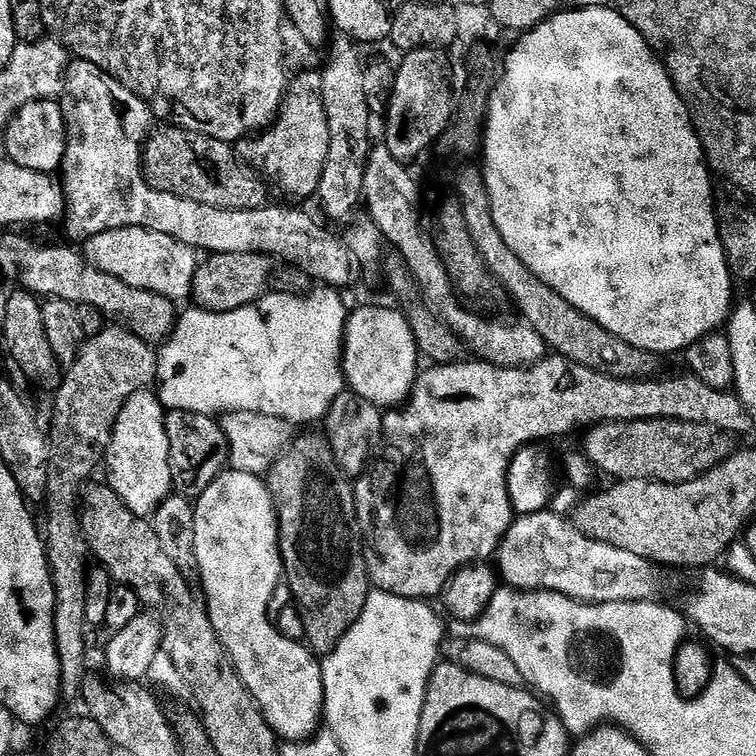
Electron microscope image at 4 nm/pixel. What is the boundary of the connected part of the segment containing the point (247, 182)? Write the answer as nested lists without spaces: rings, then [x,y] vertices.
[[[160,126],[160,129],[153,129],[147,136],[143,146],[138,146],[136,148],[136,158],[141,161],[142,176],[145,185],[155,191],[157,194],[162,196],[171,197],[177,201],[189,204],[196,204],[198,206],[204,206],[203,209],[219,211],[239,211],[248,212],[257,209],[261,204],[259,204],[262,198],[262,187],[264,187],[264,181],[262,180],[262,170],[254,165],[254,162],[250,159],[246,159],[243,156],[238,156],[235,149],[228,143],[218,141],[213,137],[206,139],[205,136],[198,135],[196,132],[186,131],[183,128],[178,128],[175,126]]]

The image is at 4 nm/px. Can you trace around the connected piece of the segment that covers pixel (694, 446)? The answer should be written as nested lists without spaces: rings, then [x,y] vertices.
[[[663,417],[654,420],[635,420],[632,423],[599,424],[589,429],[585,435],[586,449],[584,454],[595,469],[600,469],[612,476],[611,479],[652,480],[662,484],[684,484],[696,480],[731,455],[731,440],[727,433],[705,424],[686,423],[679,420],[665,420]]]

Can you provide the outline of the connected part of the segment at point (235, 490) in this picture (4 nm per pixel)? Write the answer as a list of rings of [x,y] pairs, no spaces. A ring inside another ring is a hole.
[[[225,470],[220,473],[220,477],[205,490],[202,495],[195,501],[195,512],[193,514],[194,526],[194,550],[196,551],[197,568],[199,569],[199,587],[204,587],[203,599],[206,601],[206,609],[208,617],[212,621],[213,630],[216,632],[217,638],[227,652],[229,660],[231,660],[237,675],[240,676],[241,682],[245,686],[245,690],[249,692],[255,704],[264,716],[266,723],[273,729],[277,737],[284,742],[292,742],[296,736],[303,736],[306,741],[316,736],[318,729],[322,724],[322,713],[324,710],[323,698],[323,670],[321,661],[303,643],[295,644],[292,640],[287,640],[284,636],[279,636],[272,629],[272,624],[268,621],[268,607],[272,604],[272,599],[276,596],[276,587],[281,587],[282,577],[284,574],[284,563],[280,557],[280,523],[276,517],[276,507],[270,502],[267,495],[262,494],[262,480],[259,476],[253,476],[250,473],[235,472],[233,470]]]

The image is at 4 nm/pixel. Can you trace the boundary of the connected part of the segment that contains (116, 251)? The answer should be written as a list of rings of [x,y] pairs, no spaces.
[[[109,227],[107,231],[100,232],[97,236],[95,233],[83,245],[83,255],[91,267],[126,282],[132,288],[165,296],[173,302],[180,302],[183,296],[187,297],[191,293],[198,267],[198,256],[193,249],[166,234],[144,228]]]

